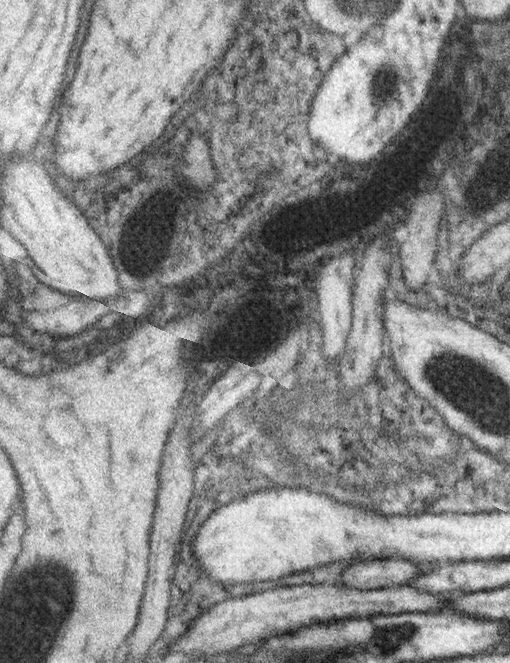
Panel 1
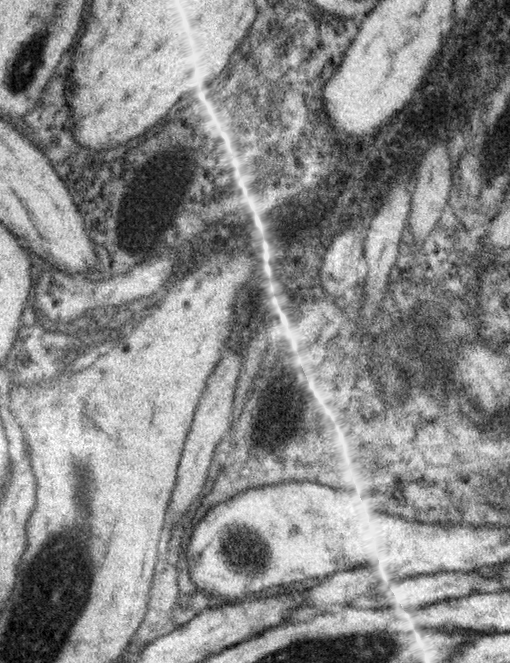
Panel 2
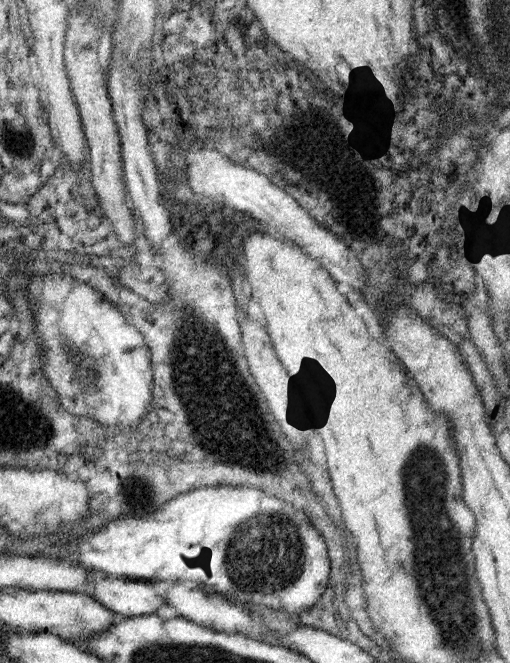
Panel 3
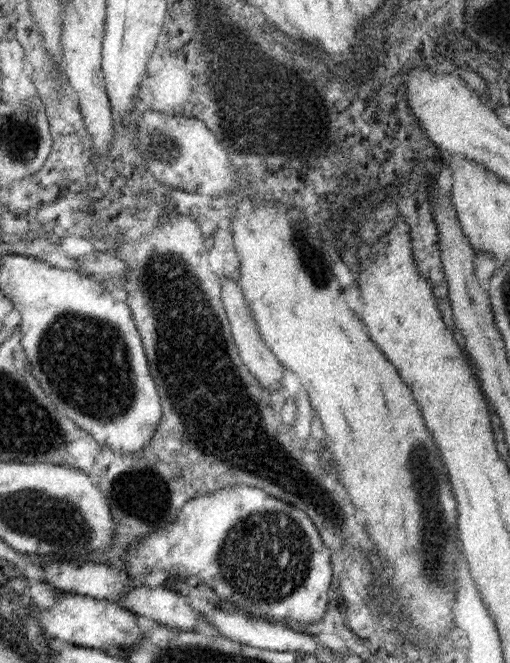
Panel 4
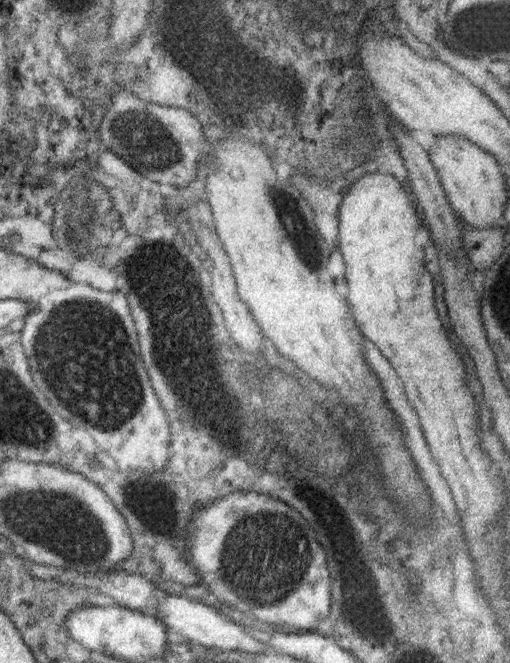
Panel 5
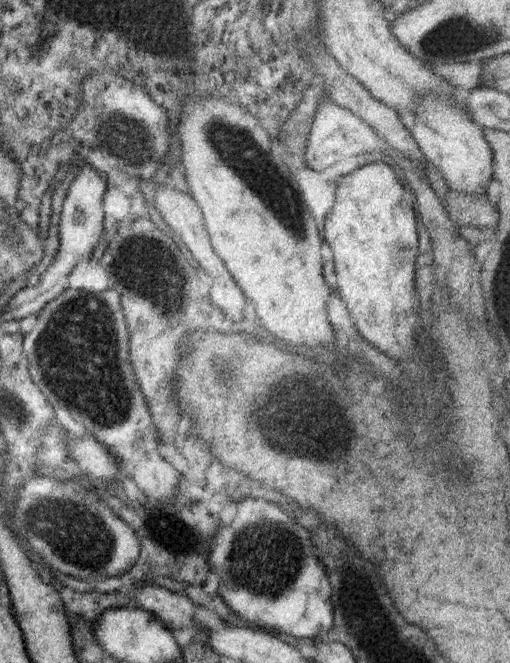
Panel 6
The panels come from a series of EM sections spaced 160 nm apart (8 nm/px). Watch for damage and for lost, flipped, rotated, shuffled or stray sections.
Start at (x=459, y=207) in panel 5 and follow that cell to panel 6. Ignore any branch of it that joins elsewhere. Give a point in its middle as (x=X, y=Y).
(x=452, y=142)

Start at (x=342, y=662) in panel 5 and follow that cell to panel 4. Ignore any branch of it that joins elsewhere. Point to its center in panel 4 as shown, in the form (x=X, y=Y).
(x=262, y=635)

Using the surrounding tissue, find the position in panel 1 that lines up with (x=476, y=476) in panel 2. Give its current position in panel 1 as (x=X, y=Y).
(x=481, y=475)

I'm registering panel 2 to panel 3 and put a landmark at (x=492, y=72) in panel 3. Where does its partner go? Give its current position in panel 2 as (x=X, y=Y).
(x=15, y=68)

